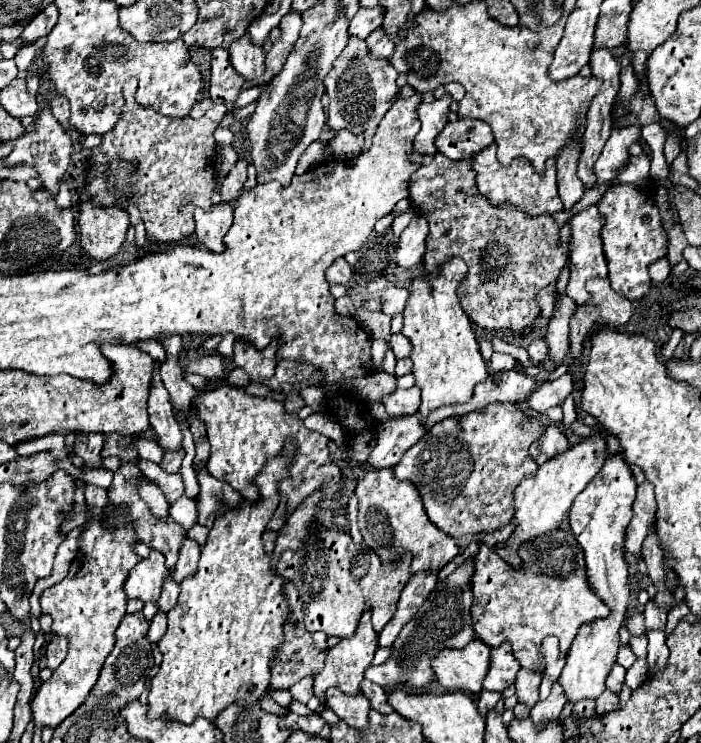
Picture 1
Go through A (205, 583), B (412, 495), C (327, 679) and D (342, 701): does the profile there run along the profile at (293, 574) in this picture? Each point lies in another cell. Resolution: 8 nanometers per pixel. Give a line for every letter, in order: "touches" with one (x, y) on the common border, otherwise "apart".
A: touches (281, 575)
B: touches (390, 561)
C: touches (360, 620)
D: apart

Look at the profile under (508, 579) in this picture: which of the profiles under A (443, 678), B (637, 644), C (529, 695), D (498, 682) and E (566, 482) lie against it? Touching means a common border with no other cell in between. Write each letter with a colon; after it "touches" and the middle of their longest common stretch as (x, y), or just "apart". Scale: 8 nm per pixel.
A: touches (484, 642)
B: apart
C: touches (531, 670)
D: touches (511, 651)
E: touches (520, 547)

